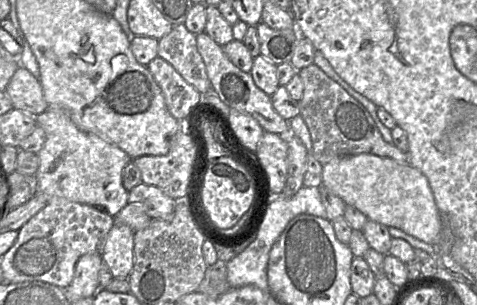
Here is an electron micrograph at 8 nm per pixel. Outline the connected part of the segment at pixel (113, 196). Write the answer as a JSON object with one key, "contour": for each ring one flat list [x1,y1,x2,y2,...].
{"contour":[[61,107,48,109,35,117,37,126,46,134,46,140,38,153,39,167,35,174,37,193,53,198,65,198,72,202,86,204,104,210,112,217,116,216,127,204,128,193,122,184,122,171,132,160,130,156,114,144,91,133,80,130]]}

